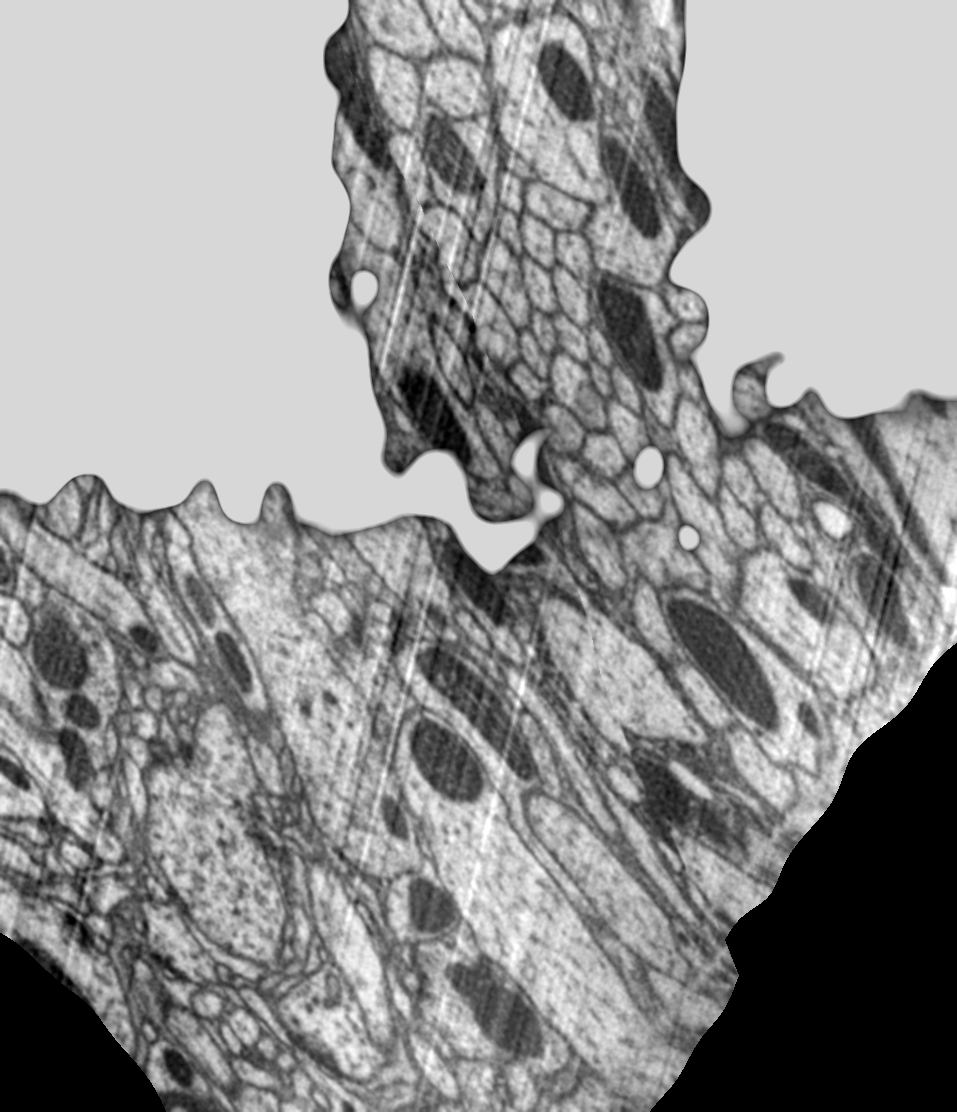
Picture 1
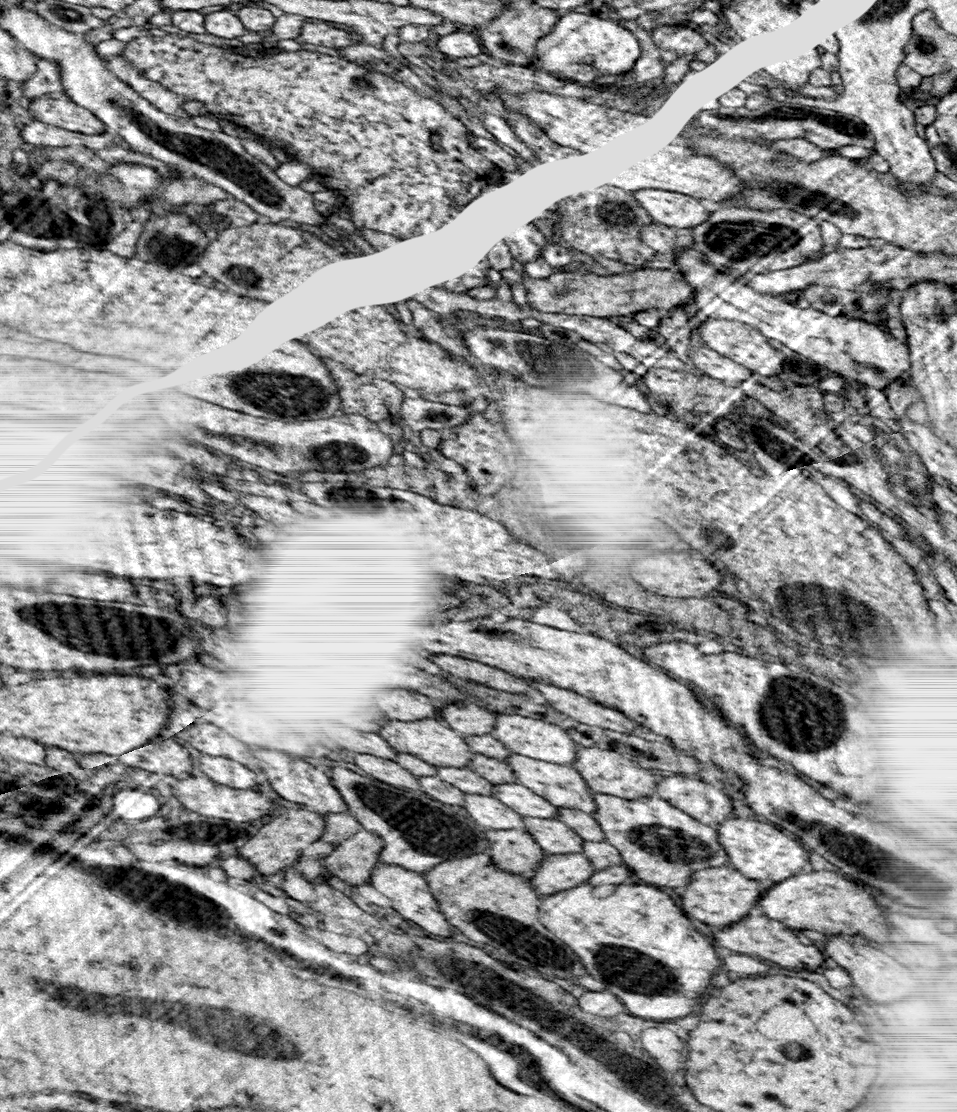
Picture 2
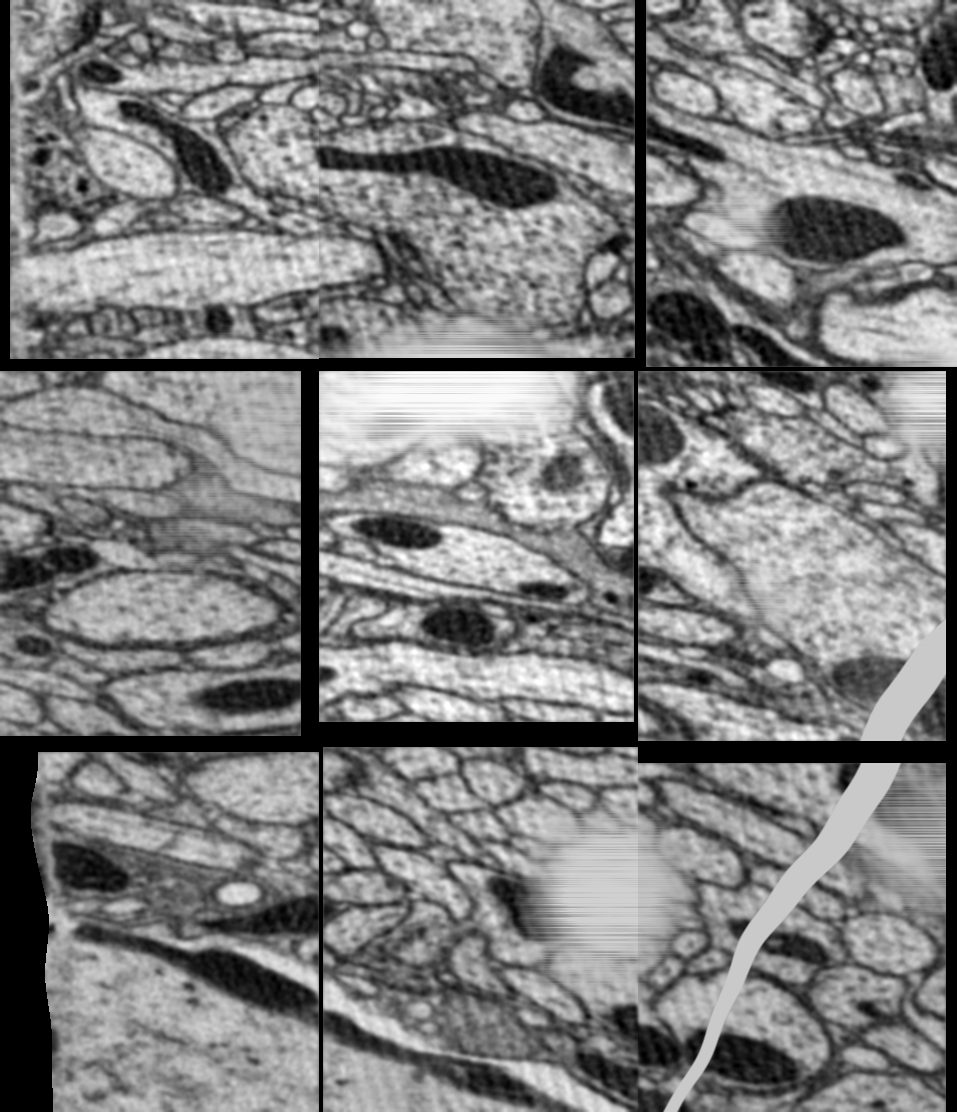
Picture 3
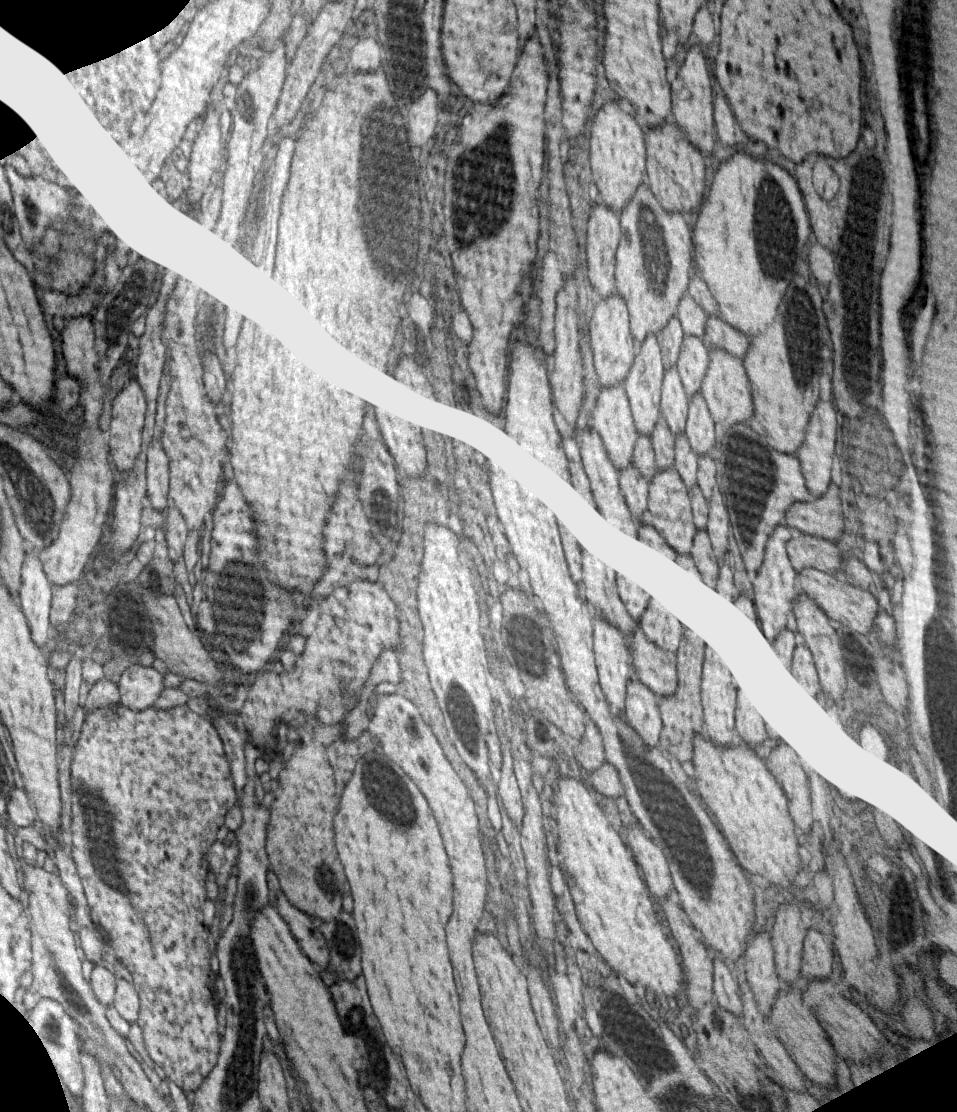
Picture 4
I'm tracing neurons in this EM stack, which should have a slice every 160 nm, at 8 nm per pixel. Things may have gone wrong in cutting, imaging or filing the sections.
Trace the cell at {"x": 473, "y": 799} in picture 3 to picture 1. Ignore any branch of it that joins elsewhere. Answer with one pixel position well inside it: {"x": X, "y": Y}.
{"x": 601, "y": 453}

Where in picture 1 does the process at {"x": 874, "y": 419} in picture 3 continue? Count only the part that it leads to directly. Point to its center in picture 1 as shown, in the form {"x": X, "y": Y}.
{"x": 58, "y": 506}

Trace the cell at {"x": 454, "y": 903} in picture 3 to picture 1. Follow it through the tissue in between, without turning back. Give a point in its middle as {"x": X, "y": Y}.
{"x": 697, "y": 437}

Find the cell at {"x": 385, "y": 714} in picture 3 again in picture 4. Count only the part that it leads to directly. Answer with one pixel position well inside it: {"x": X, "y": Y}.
{"x": 642, "y": 709}

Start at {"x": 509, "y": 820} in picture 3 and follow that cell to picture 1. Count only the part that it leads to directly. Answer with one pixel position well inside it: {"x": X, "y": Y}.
{"x": 570, "y": 385}

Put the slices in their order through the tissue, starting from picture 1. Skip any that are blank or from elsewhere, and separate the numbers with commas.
1, 2, 4, 3

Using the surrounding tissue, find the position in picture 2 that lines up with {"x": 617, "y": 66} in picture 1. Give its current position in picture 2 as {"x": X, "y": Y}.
{"x": 589, "y": 1013}

